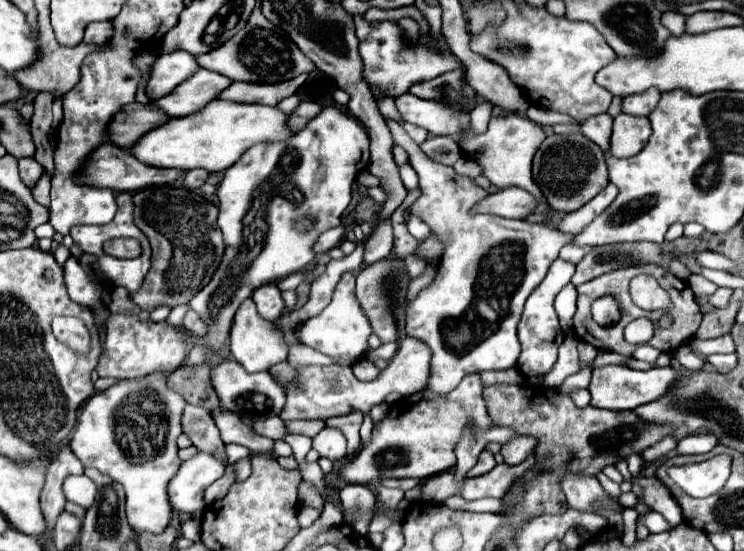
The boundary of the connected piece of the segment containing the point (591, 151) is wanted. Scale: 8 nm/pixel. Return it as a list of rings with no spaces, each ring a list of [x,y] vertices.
[[[580,133],[546,137],[534,155],[532,177],[540,191],[544,193],[544,197],[548,199],[548,205],[558,213],[570,213],[580,209],[608,185],[604,153],[596,143],[592,143]]]

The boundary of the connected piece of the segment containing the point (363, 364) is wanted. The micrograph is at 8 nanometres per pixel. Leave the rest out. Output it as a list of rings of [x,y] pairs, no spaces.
[[[358,361],[354,367],[352,367],[352,371],[354,371],[354,375],[360,379],[360,381],[374,381],[378,375],[380,375],[380,371],[378,371],[378,367],[374,365],[374,363],[370,363],[370,361]]]

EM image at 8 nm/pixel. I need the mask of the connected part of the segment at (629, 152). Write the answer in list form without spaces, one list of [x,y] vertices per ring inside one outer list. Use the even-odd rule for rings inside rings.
[[[620,113],[614,119],[614,131],[610,139],[610,155],[632,157],[644,149],[652,135],[648,117],[634,117]]]

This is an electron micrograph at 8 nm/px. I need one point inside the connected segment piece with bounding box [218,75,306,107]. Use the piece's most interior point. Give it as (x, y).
(272, 94)

